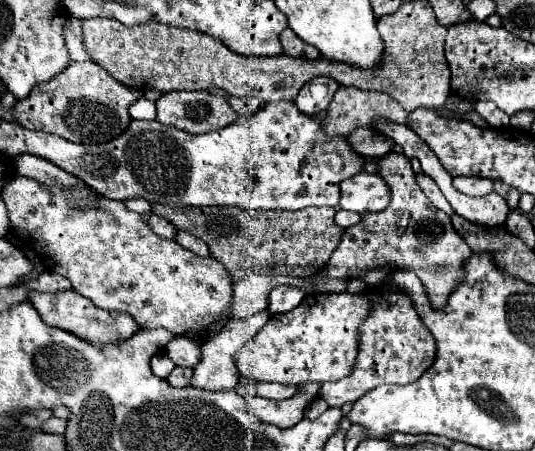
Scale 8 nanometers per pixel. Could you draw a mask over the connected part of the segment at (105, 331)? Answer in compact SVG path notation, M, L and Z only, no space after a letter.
M75 290L67 292L53 292L53 294L41 294L41 292L31 292L29 294L31 304L39 312L45 324L63 328L67 332L75 332L75 336L83 336L83 340L91 340L93 344L107 344L107 342L117 342L133 336L133 332L139 330L135 320L125 314L125 312L115 312L115 310L101 310L97 308L89 298L81 296Z

